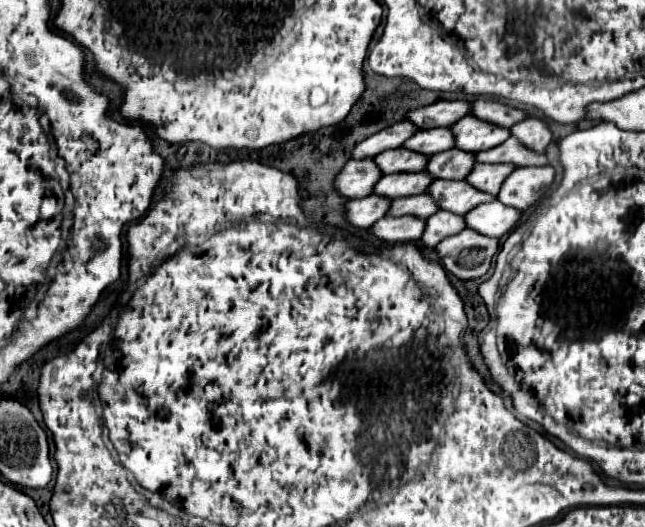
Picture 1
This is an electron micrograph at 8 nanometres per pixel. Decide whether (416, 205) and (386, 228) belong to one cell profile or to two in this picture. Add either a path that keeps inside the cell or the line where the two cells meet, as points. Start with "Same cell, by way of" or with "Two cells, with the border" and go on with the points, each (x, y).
Two cells, with the border (387, 215), (390, 215), (391, 217), (402, 217), (405, 215), (412, 215), (418, 218), (426, 219)

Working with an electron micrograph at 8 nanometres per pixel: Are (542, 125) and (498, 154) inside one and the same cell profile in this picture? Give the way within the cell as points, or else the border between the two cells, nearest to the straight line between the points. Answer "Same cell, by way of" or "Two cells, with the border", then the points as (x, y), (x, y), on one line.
Two cells, with the border (511, 136), (519, 138), (519, 141), (524, 146), (527, 146), (530, 150), (533, 150), (535, 153), (545, 153)

